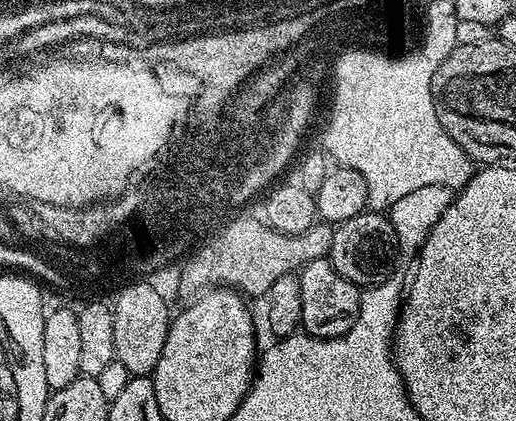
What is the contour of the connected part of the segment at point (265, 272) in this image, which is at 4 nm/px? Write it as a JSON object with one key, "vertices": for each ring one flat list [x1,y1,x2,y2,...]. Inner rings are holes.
{"vertices":[[251,217,233,221,224,224,215,237,219,238,184,267,183,281,189,288,203,291,208,287,230,287,248,298,262,298,281,275,302,270,310,261,327,257,331,252,333,229,327,223,311,225,309,231,301,231,301,235,287,235]]}

